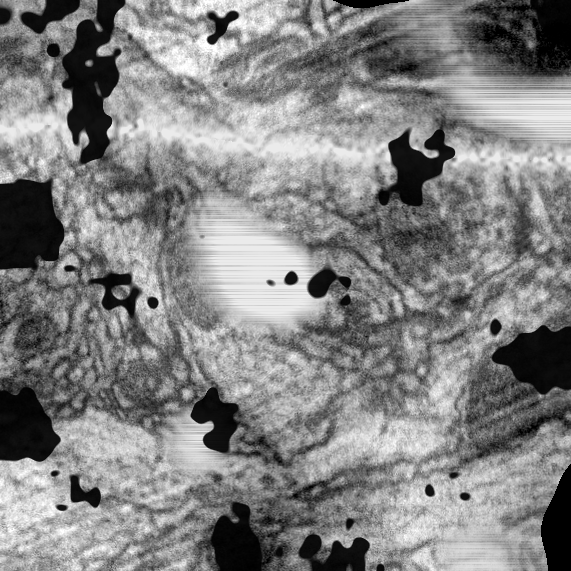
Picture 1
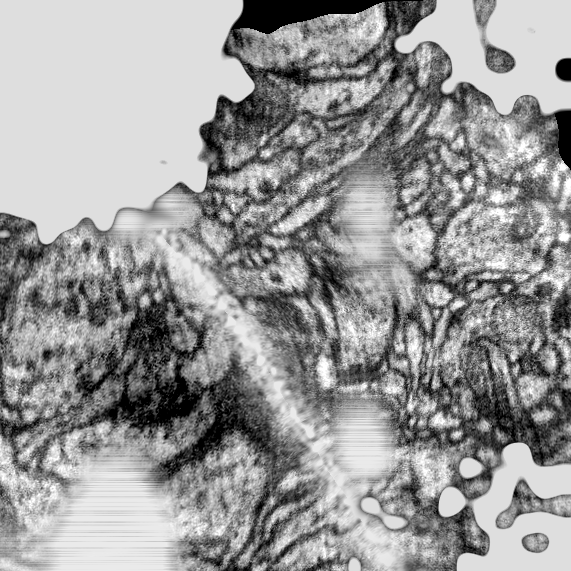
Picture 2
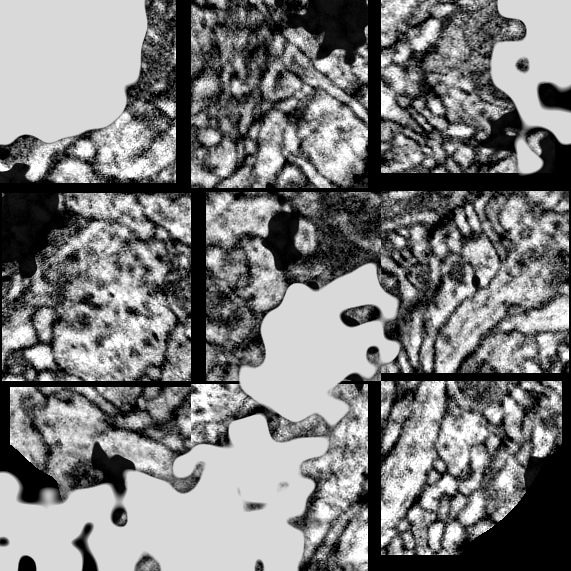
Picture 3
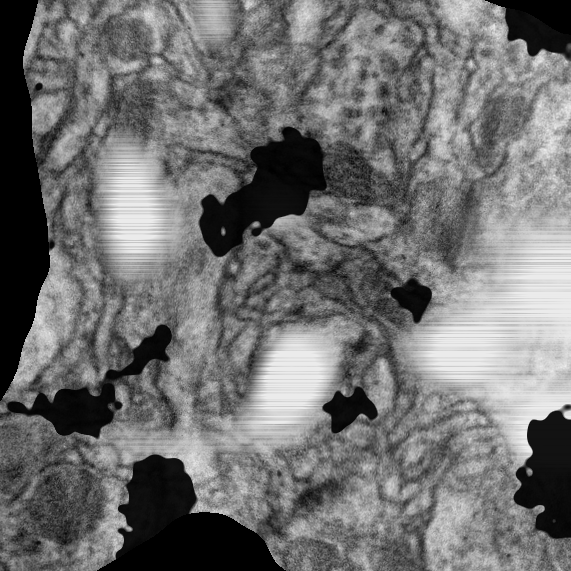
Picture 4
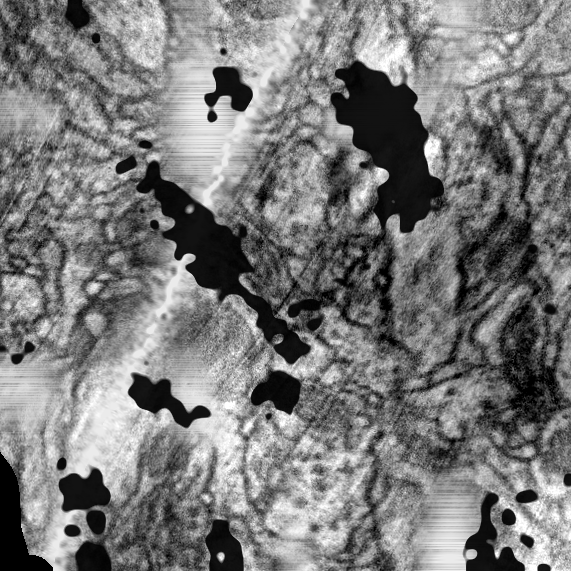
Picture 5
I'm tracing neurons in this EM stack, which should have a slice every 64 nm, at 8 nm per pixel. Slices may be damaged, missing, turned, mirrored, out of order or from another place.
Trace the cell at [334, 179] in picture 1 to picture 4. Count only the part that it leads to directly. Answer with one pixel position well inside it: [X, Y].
[205, 130]

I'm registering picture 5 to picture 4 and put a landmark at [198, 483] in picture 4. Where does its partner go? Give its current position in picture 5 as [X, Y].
[372, 39]

